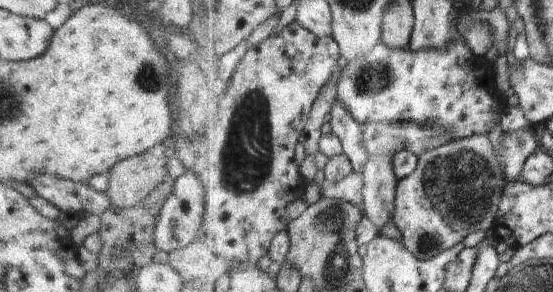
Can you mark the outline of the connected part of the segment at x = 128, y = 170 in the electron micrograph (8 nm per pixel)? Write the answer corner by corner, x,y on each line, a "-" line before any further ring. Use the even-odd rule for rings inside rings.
146,151
113,165
107,172
109,189
106,191
107,197
111,197
113,206
119,207
119,209
127,209
136,207
138,203
146,200
155,188
158,188
161,183
169,178
166,160
167,156
159,157
150,151

